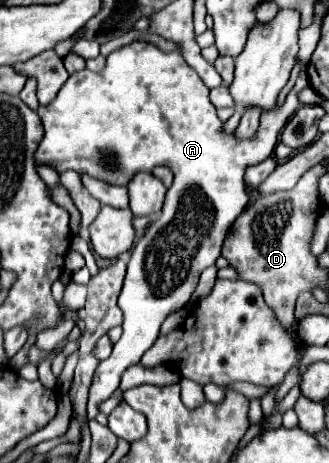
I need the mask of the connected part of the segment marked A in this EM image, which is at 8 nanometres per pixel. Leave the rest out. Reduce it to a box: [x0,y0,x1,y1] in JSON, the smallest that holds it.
[36,42,308,420]

